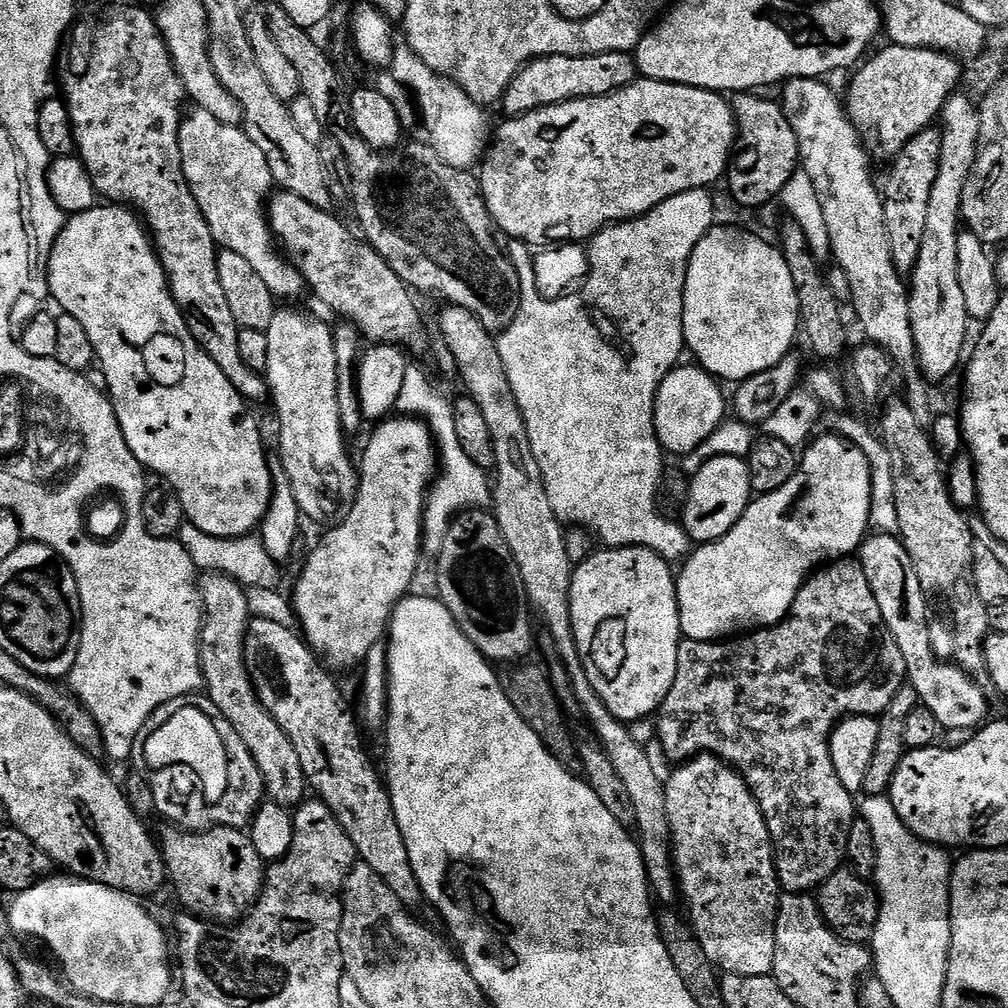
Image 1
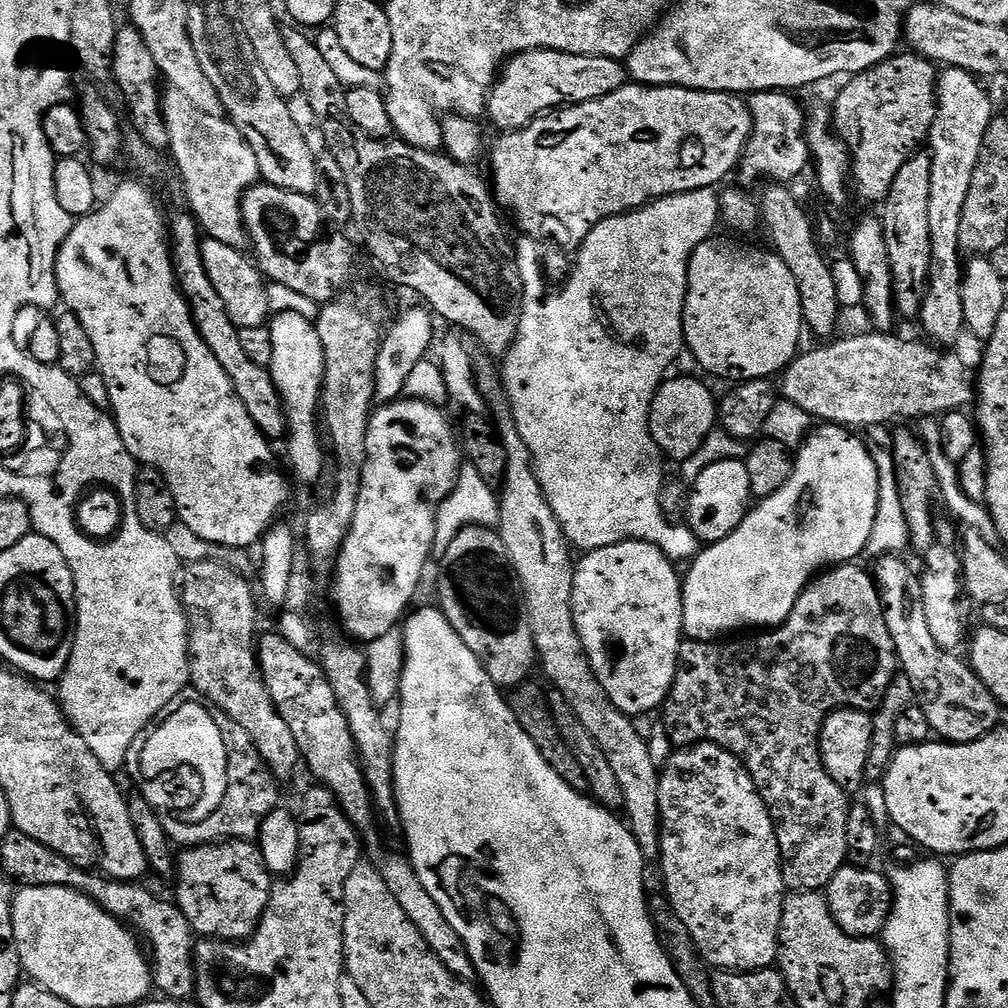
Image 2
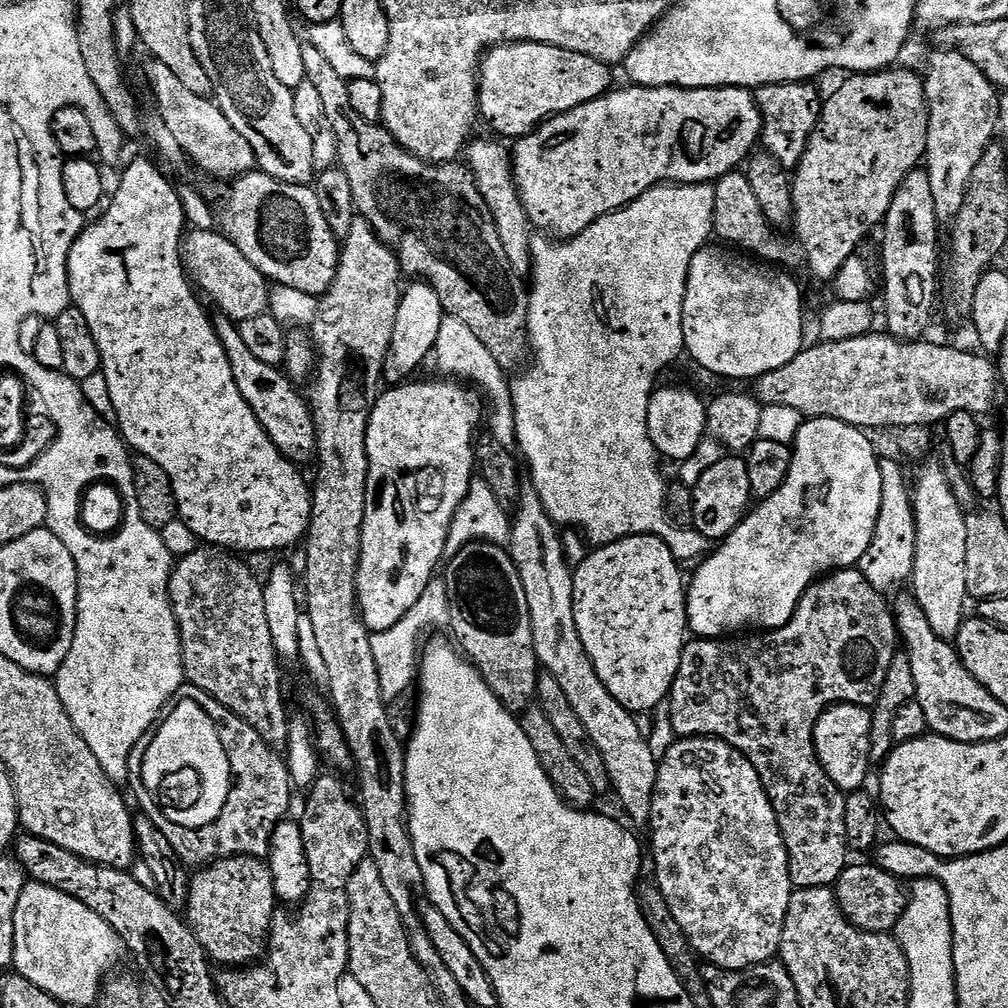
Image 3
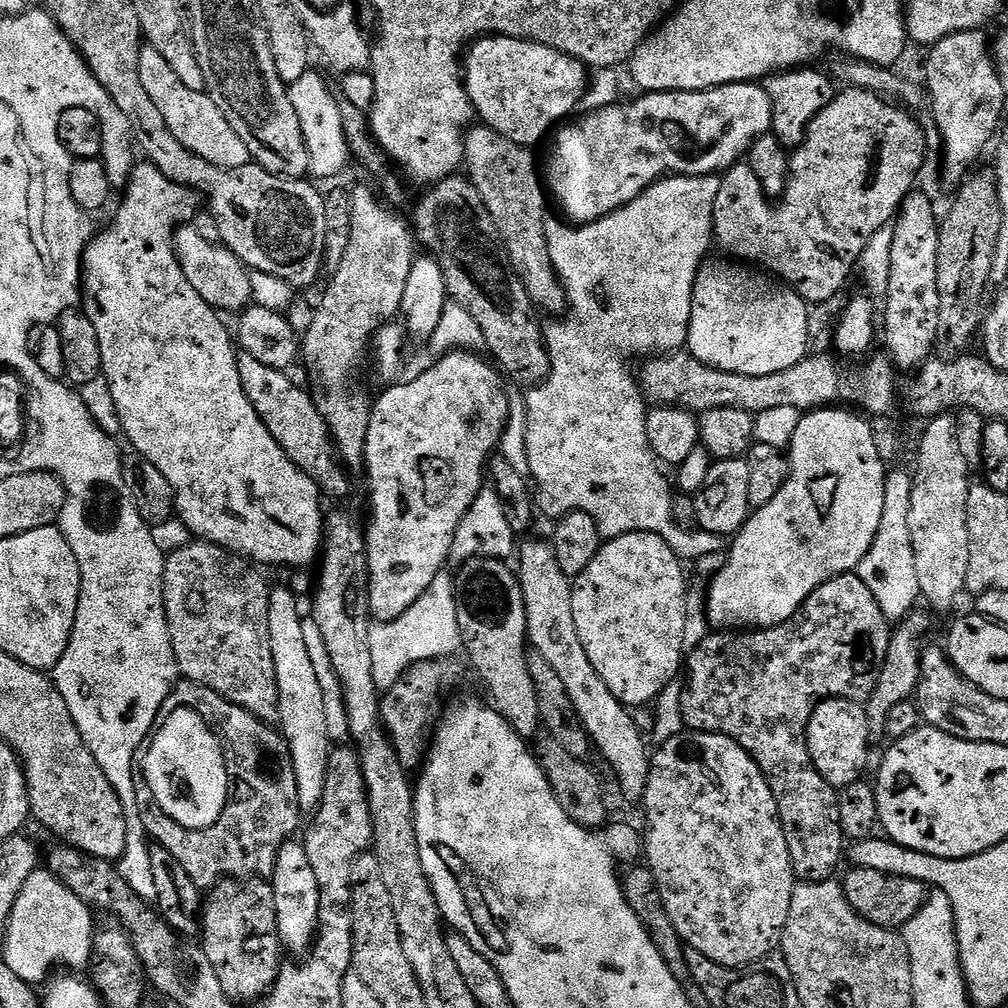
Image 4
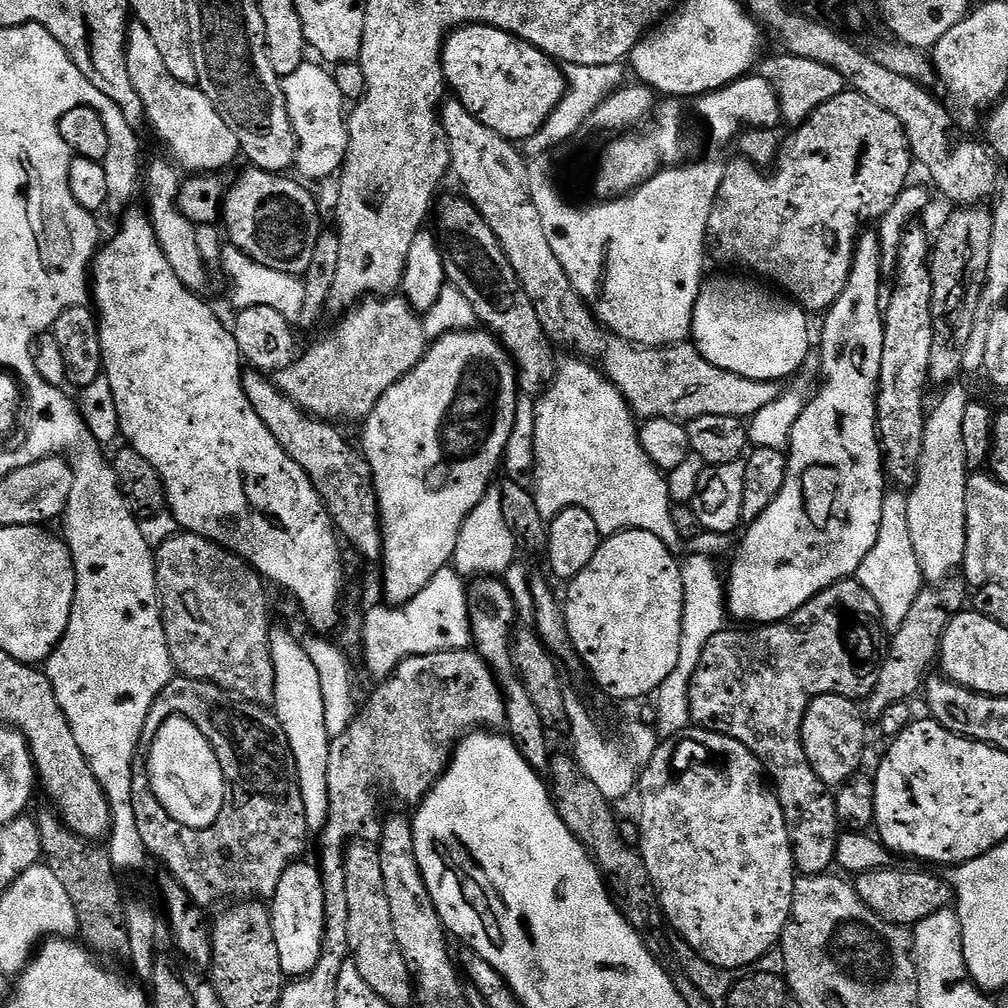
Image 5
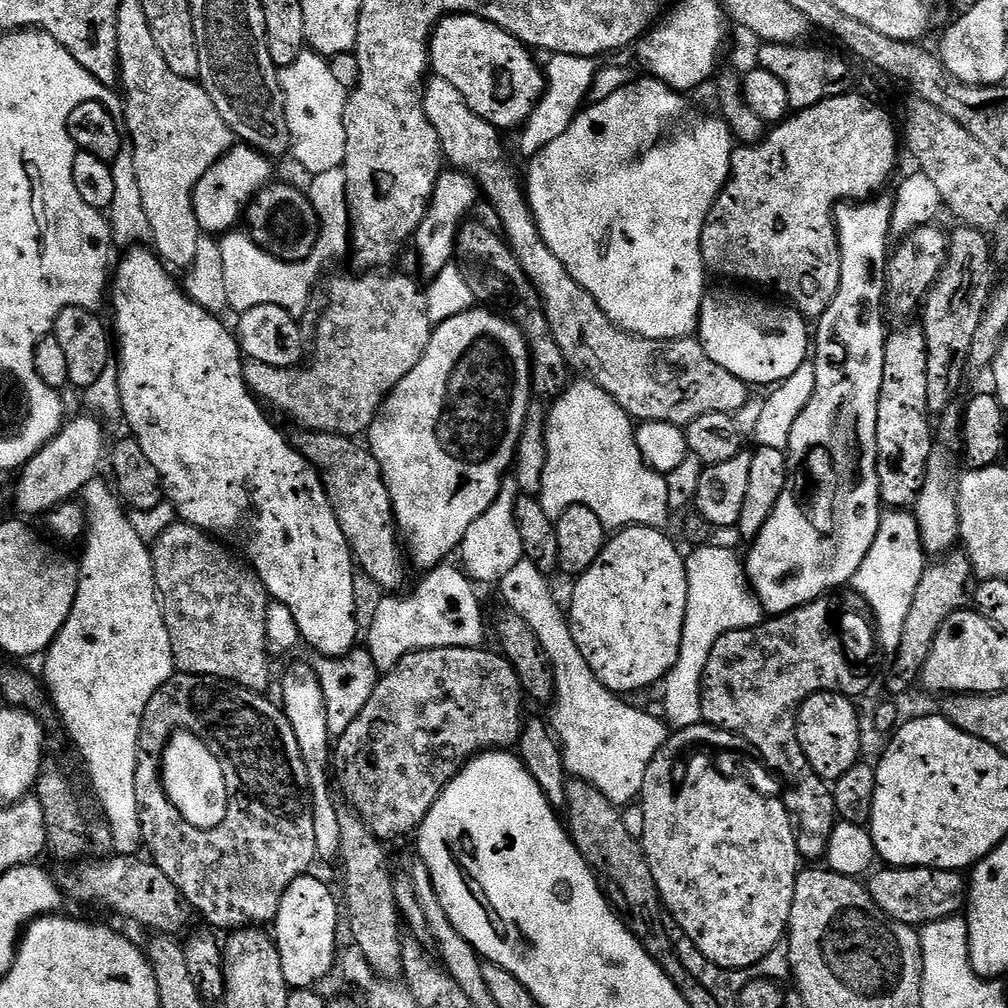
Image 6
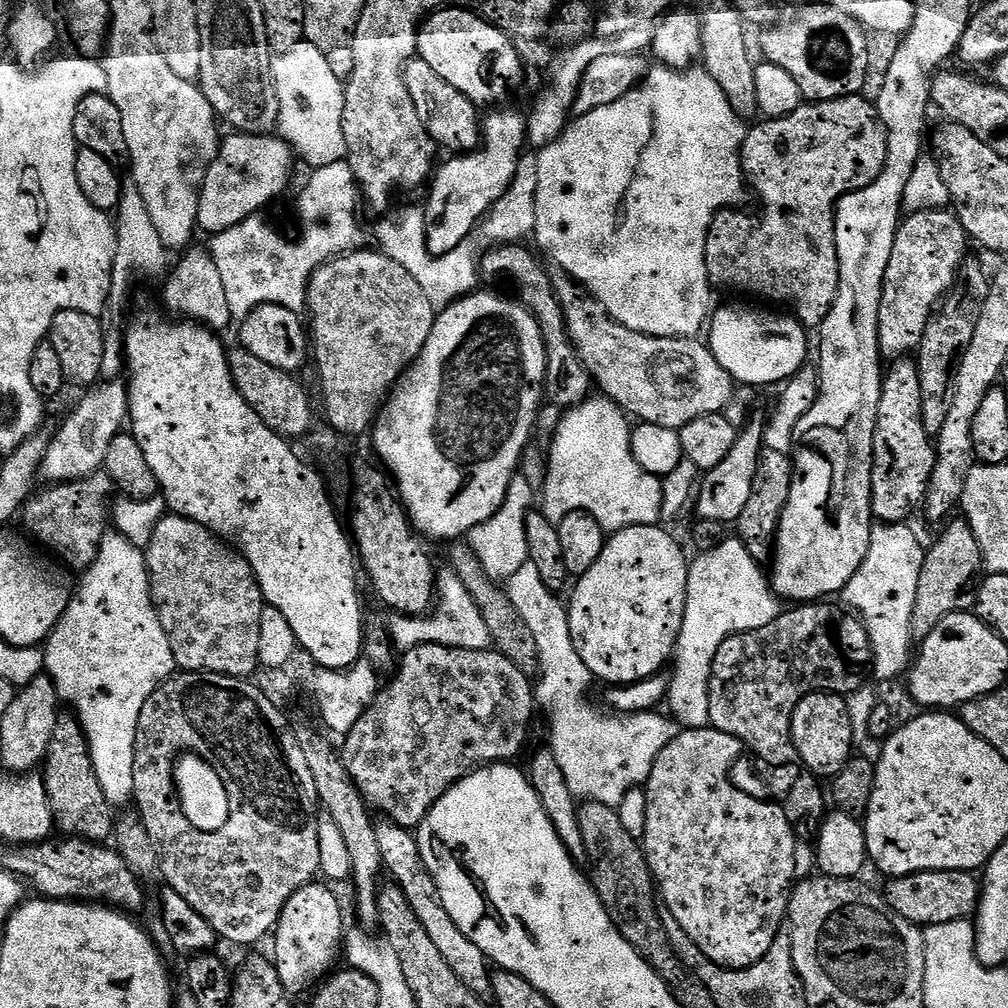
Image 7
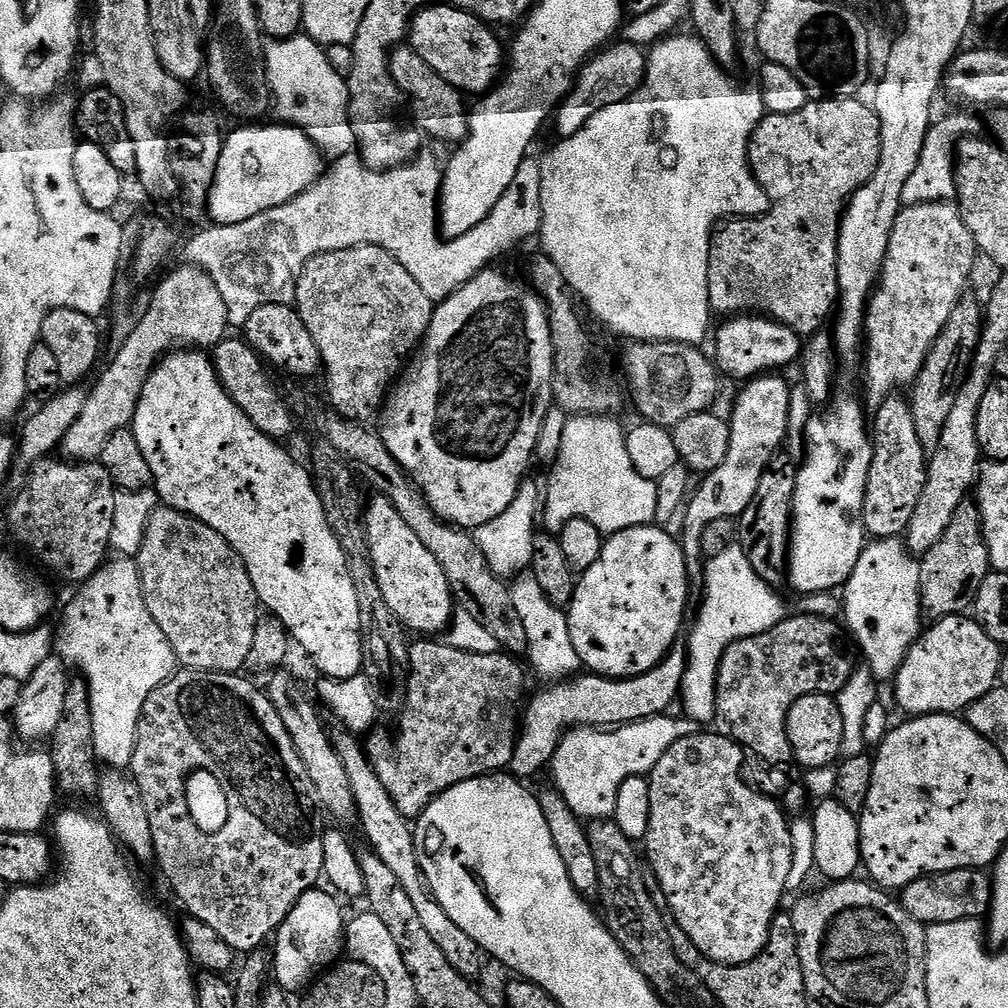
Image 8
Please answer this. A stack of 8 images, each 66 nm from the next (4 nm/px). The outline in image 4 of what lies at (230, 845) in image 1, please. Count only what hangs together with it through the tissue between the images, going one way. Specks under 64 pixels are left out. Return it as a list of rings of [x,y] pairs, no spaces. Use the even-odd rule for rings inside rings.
[[[229,878],[211,889],[202,904],[202,947],[230,999],[252,1002],[263,997],[276,983],[282,967],[271,883],[264,878],[248,878],[243,883]]]

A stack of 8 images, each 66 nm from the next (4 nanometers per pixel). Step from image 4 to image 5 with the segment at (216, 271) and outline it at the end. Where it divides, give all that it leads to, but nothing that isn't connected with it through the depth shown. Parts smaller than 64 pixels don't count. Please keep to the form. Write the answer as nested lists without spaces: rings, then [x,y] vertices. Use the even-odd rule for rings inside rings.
[[[156,160],[152,165],[147,165],[146,180],[148,176],[148,192],[152,197],[148,204],[152,207],[150,219],[158,242],[162,246],[162,254],[166,254],[166,262],[174,269],[174,274],[184,285],[191,288],[193,292],[203,293],[203,288],[208,284],[209,265],[205,264],[202,258],[202,250],[198,250],[198,238],[196,237],[196,225],[187,220],[174,201],[180,195],[181,177],[176,177],[176,168],[167,164],[164,160]]]

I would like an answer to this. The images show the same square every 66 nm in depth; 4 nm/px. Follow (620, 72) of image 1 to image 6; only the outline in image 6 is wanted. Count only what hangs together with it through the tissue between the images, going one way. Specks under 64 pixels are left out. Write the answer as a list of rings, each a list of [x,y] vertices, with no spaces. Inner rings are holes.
[[[453,14],[444,17],[432,30],[432,39],[428,42],[428,58],[431,71],[438,78],[446,78],[450,86],[455,86],[466,98],[466,106],[478,114],[486,122],[490,122],[495,128],[507,130],[507,128],[519,129],[524,126],[535,110],[536,104],[543,98],[545,91],[545,73],[541,65],[536,65],[533,53],[522,43],[518,36],[511,36],[506,30],[494,26],[477,16],[465,16]]]

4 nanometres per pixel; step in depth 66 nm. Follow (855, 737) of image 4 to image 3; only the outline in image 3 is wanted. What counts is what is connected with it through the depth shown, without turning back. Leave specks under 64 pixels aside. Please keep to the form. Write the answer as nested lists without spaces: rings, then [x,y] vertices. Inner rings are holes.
[[[832,704],[824,710],[824,713],[818,718],[818,722],[814,726],[814,750],[818,762],[822,766],[822,770],[826,770],[826,774],[830,778],[830,782],[834,782],[834,786],[838,786],[841,792],[847,794],[849,792],[859,792],[865,787],[864,784],[868,780],[868,768],[873,767],[870,758],[870,726],[872,725],[872,713],[865,705],[862,704]]]

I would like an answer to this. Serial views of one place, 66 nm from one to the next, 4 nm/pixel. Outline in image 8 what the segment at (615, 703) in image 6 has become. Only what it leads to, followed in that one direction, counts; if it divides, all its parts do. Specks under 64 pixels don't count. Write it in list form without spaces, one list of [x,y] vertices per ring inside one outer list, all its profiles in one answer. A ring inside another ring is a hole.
[[[531,570],[521,572],[511,581],[514,607],[522,617],[522,627],[526,629],[528,650],[526,659],[532,668],[544,679],[544,682],[563,682],[575,677],[582,665],[578,658],[578,650],[574,650],[574,642],[570,639],[568,613],[563,608],[554,606],[546,594],[542,594],[542,586],[538,586],[538,578],[534,578]],[[651,716],[633,724],[621,724],[607,730],[581,726],[564,733],[552,755],[551,783],[566,798],[566,806],[585,822],[615,817],[618,794],[631,776],[647,777],[658,766],[662,754],[687,736],[697,735],[698,726],[687,718]]]

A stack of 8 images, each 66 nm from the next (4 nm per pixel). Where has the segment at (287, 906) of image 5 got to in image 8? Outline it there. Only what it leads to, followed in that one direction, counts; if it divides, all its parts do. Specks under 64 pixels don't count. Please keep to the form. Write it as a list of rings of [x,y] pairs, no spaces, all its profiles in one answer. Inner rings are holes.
[[[317,886],[302,894],[274,933],[274,980],[285,994],[303,993],[345,951],[346,915],[340,909],[341,901],[331,891],[322,889]]]

